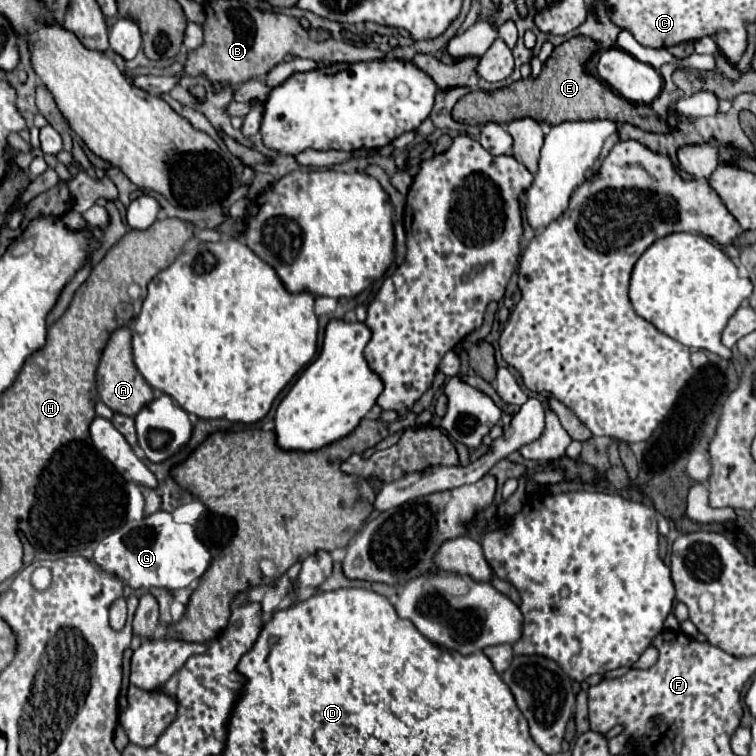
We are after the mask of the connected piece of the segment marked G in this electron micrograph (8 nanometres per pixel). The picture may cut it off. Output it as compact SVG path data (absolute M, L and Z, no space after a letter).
M155 512L137 522L127 522L113 534L105 536L93 550L93 562L109 576L119 578L133 590L185 588L199 580L209 566L209 550L197 540L193 526L173 522L169 512Z

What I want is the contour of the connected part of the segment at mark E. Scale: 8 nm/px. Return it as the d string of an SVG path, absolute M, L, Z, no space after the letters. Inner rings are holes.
M575 36L559 46L553 48L549 60L543 64L543 70L537 78L517 80L511 86L505 86L501 90L483 92L475 90L465 94L457 100L453 106L453 118L457 122L465 124L485 124L485 122L511 122L517 118L533 118L537 122L547 124L561 124L565 120L593 120L593 118L607 118L615 120L619 124L629 122L637 128L649 130L649 132L667 132L669 126L665 120L661 120L651 106L639 106L631 104L629 100L617 96L609 86L599 82L597 78L589 76L583 70L585 60L597 50L597 44L587 36ZM517 92L517 94L515 94ZM645 108L645 110L643 110Z

